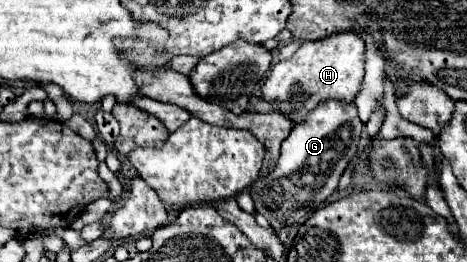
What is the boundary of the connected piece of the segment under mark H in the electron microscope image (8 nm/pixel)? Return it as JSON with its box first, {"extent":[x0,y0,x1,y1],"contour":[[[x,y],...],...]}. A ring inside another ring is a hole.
{"extent":[262,31,364,125],"contour":[[[346,31],[332,35],[324,41],[304,41],[300,49],[286,61],[276,63],[262,85],[262,99],[280,103],[276,111],[286,115],[292,125],[304,121],[304,117],[328,99],[352,103],[362,89],[364,79],[364,41],[360,35]]]}

